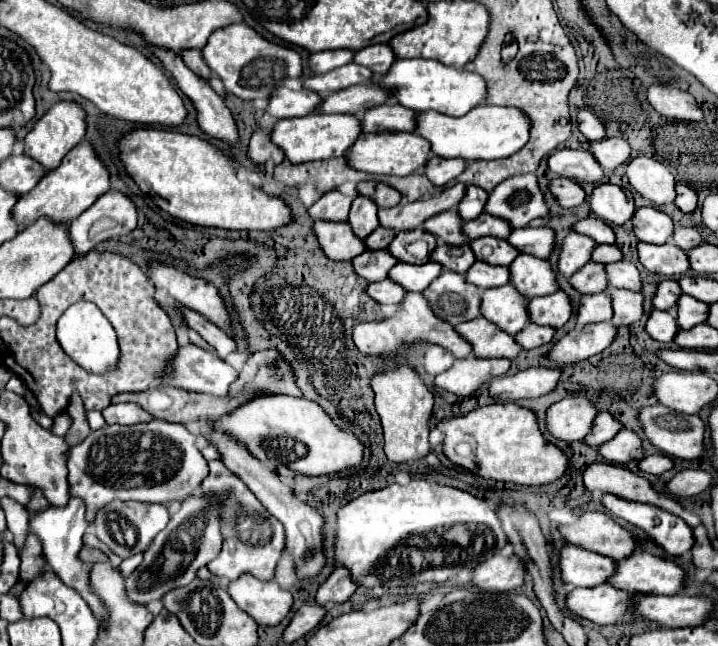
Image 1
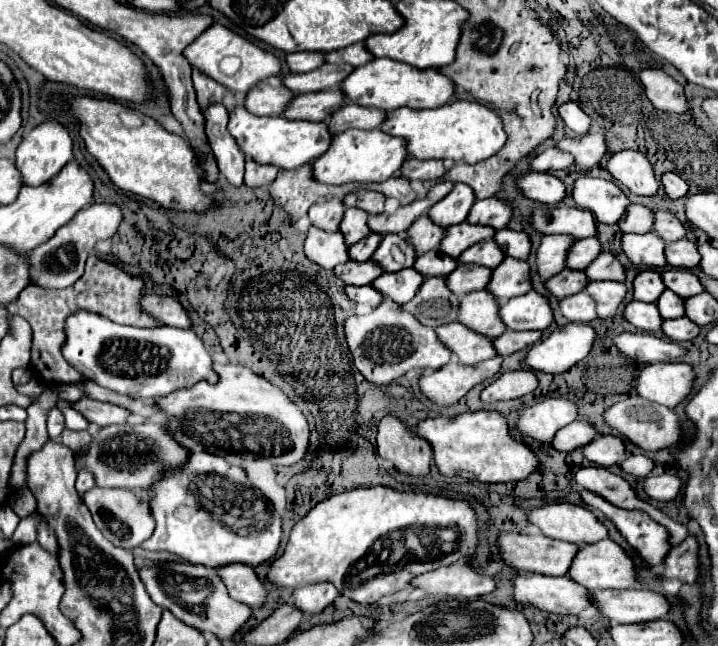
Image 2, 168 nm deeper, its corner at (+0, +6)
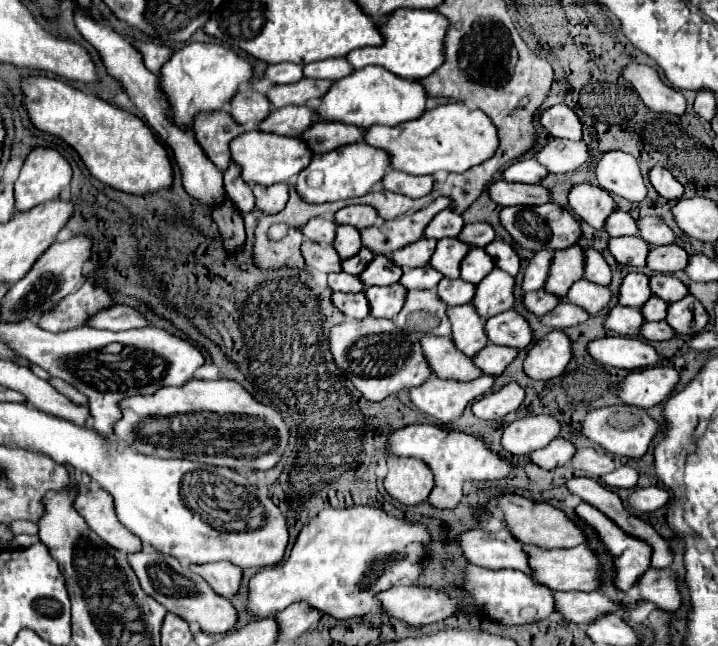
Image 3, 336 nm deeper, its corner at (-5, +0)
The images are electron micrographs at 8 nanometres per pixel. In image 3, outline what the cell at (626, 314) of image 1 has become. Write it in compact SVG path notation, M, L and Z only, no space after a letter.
M580 279L570 287L566 297L570 303L586 309L590 315L600 315L608 307L608 303L612 299L612 291L608 287Z

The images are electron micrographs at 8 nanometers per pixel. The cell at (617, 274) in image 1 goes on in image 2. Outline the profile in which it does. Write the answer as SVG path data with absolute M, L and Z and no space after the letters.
M601 253L595 261L591 261L585 269L585 275L591 281L603 281L603 279L625 281L625 271L611 253Z

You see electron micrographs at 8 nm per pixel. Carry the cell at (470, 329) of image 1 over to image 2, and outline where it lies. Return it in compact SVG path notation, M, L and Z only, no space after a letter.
M457 321L437 327L435 333L439 335L439 341L447 349L451 349L453 357L457 357L457 361L463 365L477 365L485 359L495 357L495 349L493 349L491 339L473 333L471 329L463 327Z

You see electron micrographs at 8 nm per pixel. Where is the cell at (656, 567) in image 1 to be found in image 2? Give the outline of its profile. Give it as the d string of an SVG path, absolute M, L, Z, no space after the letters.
M601 539L599 543L581 543L579 553L575 553L575 559L571 561L571 567L569 567L567 573L569 573L571 579L575 579L575 583L583 583L583 587L587 587L589 591L631 589L637 583L633 561L611 539Z

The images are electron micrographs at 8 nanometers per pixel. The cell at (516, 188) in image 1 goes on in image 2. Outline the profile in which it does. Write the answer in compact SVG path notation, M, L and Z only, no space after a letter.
M491 197L491 199L475 201L475 205L471 207L471 211L467 215L467 223L471 223L471 225L489 225L493 229L503 229L503 227L507 227L511 217L513 217L511 207L503 199Z

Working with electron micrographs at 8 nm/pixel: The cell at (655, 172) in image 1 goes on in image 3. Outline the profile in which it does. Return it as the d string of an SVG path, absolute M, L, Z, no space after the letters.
M608 151L602 155L596 177L602 189L608 193L620 195L628 201L644 201L648 195L648 187L644 183L638 159L630 153L622 151Z

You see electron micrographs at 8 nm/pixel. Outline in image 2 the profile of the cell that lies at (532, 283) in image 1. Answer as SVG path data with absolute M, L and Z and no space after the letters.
M505 257L503 263L499 263L499 267L495 267L491 271L491 279L489 279L485 289L499 303L505 303L517 295L525 295L527 291L531 291L529 265L525 261Z

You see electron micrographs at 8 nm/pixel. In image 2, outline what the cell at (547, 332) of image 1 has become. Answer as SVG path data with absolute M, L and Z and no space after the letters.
M505 331L493 341L493 347L499 357L509 357L525 347L531 347L541 339L539 331Z

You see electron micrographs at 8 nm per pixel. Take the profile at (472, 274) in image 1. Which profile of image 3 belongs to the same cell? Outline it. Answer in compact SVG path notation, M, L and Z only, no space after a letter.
M442 279L436 287L440 299L444 299L450 307L454 305L466 305L476 295L476 285L462 281L462 279Z

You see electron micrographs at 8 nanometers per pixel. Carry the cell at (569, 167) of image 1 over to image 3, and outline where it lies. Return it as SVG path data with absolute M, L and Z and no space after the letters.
M524 159L510 165L502 177L514 183L540 183L546 175L548 175L548 169L544 169L542 163L538 163L536 159Z

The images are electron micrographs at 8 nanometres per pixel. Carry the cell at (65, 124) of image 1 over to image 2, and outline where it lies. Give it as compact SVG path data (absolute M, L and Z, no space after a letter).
M45 121L23 137L17 149L15 165L23 177L23 185L39 187L41 183L47 183L49 179L53 179L71 159L73 159L73 143L71 143L67 129L59 125L57 121Z

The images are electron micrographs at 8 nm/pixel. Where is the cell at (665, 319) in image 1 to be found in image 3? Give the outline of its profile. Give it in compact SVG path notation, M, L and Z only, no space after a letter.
M616 305L608 319L606 319L606 327L618 335L626 335L626 337L640 337L640 327L644 325L644 315L640 309L632 309L632 307L622 307Z

